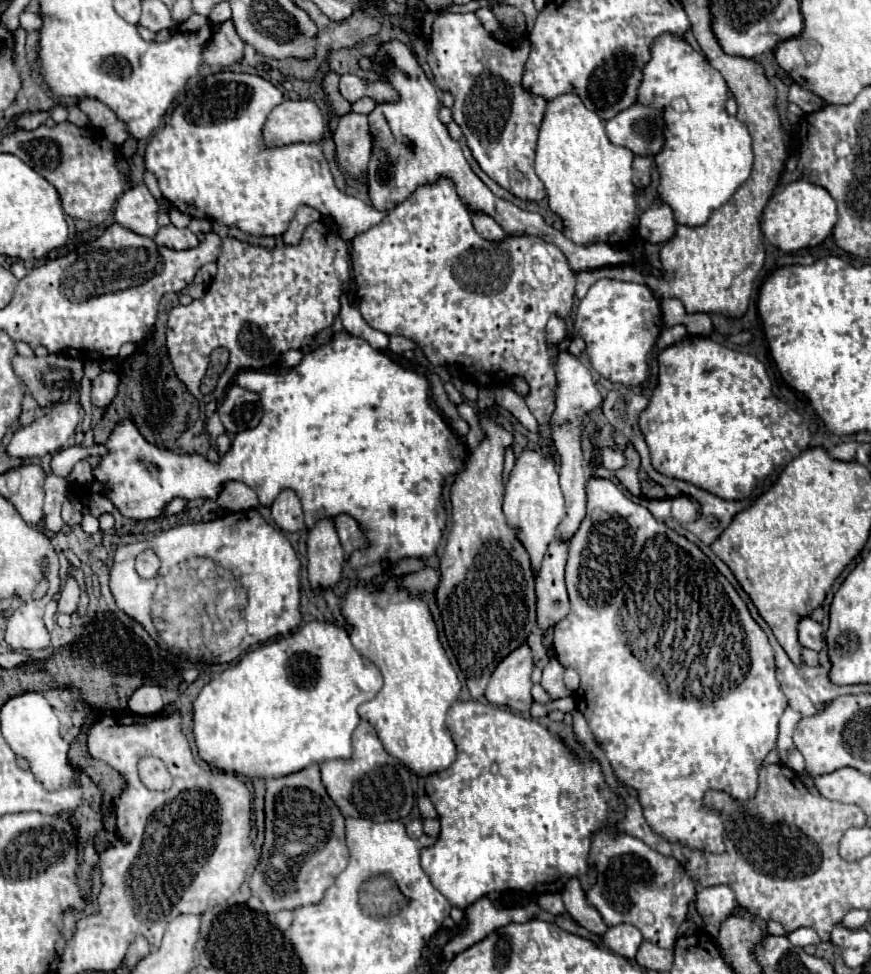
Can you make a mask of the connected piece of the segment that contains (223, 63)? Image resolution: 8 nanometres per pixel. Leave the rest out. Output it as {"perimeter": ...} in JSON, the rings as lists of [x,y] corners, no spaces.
{"perimeter":[[[224,21],[216,27],[210,43],[204,51],[204,61],[212,67],[230,67],[244,57],[246,43],[236,33],[232,21]]]}

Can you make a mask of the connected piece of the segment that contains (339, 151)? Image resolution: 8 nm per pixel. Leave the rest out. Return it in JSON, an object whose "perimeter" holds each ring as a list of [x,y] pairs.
{"perimeter":[[[360,113],[342,115],[334,131],[336,159],[352,179],[366,179],[366,169],[372,153],[368,117]]]}

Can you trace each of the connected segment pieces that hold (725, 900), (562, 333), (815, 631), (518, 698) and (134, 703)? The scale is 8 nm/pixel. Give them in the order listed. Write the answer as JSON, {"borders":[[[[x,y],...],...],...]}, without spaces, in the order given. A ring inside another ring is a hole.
{"borders":[[[[716,885],[716,887],[704,887],[698,889],[694,897],[696,911],[700,913],[704,925],[702,929],[712,937],[718,939],[718,931],[722,921],[732,913],[734,907],[734,893],[726,885]]],[[[552,315],[548,325],[546,325],[546,341],[548,341],[548,345],[558,347],[562,341],[566,341],[568,335],[570,335],[570,329],[566,327],[564,319],[558,317],[558,315]]],[[[802,617],[800,619],[800,623],[798,623],[798,637],[800,637],[800,643],[804,647],[814,649],[814,651],[818,651],[822,647],[822,643],[824,643],[822,627],[812,617]]],[[[522,645],[522,649],[516,649],[498,665],[498,669],[492,673],[490,683],[486,687],[486,699],[494,705],[506,705],[514,711],[530,711],[532,707],[532,681],[530,673],[534,669],[532,653],[528,645]]],[[[142,685],[128,699],[130,711],[134,711],[138,715],[146,715],[146,717],[158,715],[162,711],[162,705],[164,705],[164,701],[162,701],[158,685]]]]}

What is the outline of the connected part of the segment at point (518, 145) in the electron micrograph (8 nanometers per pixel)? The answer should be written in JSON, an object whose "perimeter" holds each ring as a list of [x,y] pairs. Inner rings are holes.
{"perimeter":[[[446,13],[438,15],[434,21],[428,65],[432,67],[438,87],[442,91],[452,91],[454,121],[462,127],[468,147],[482,171],[518,199],[538,203],[546,197],[546,189],[534,173],[534,151],[546,101],[522,89],[522,73],[528,53],[528,41],[520,41],[516,47],[498,43],[484,31],[476,13]],[[508,167],[520,169],[526,179],[510,185]]]}

